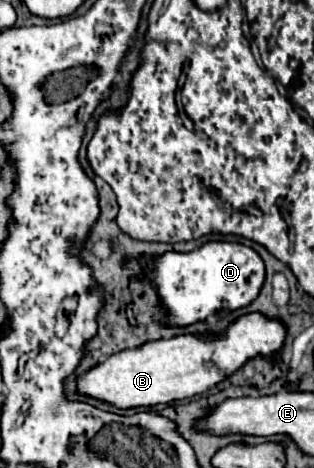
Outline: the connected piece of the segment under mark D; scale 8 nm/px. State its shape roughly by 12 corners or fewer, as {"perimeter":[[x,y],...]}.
{"perimeter":[[241,243],[141,255],[165,325],[253,303],[263,259]]}

